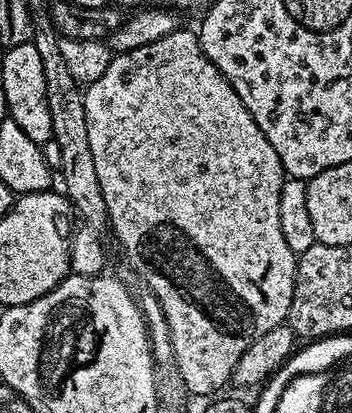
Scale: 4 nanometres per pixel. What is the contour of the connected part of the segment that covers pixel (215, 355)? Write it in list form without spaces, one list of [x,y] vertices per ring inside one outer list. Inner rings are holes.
[[[184,31],[166,34],[166,38],[150,42],[150,46],[138,46],[138,50],[115,53],[110,66],[106,66],[106,74],[102,74],[98,82],[87,85],[83,89],[83,96],[90,149],[98,183],[106,200],[111,235],[128,267],[153,292],[162,308],[162,314],[170,326],[170,342],[174,342],[174,358],[178,362],[178,370],[182,370],[182,382],[186,382],[189,393],[210,394],[232,380],[232,371],[234,366],[238,366],[238,358],[246,354],[252,343],[262,338],[266,330],[274,330],[274,326],[287,321],[290,302],[294,298],[298,256],[290,250],[290,246],[286,246],[286,238],[282,238],[282,225],[278,223],[278,198],[286,173],[278,154],[274,154],[274,146],[266,142],[266,134],[262,134],[242,98],[238,98],[234,86],[230,86],[218,66],[206,58],[199,35],[195,31]]]

